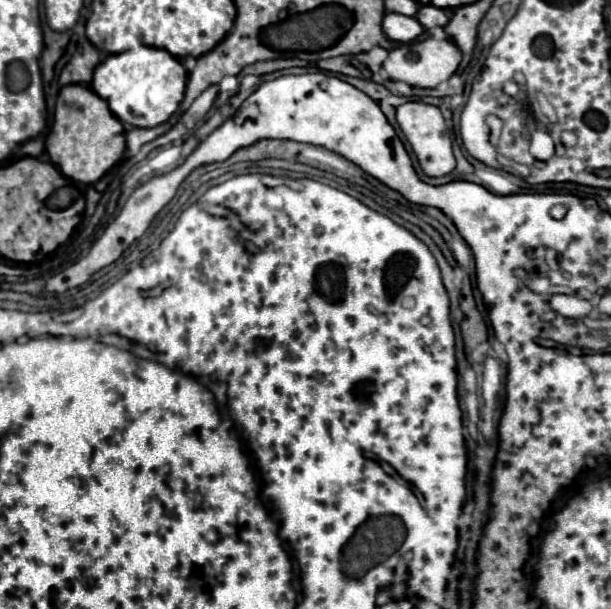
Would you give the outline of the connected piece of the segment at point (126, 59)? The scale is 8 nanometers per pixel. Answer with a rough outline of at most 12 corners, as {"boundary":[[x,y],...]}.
{"boundary":[[139,47],[95,67],[93,91],[133,127],[165,123],[187,71]]}

